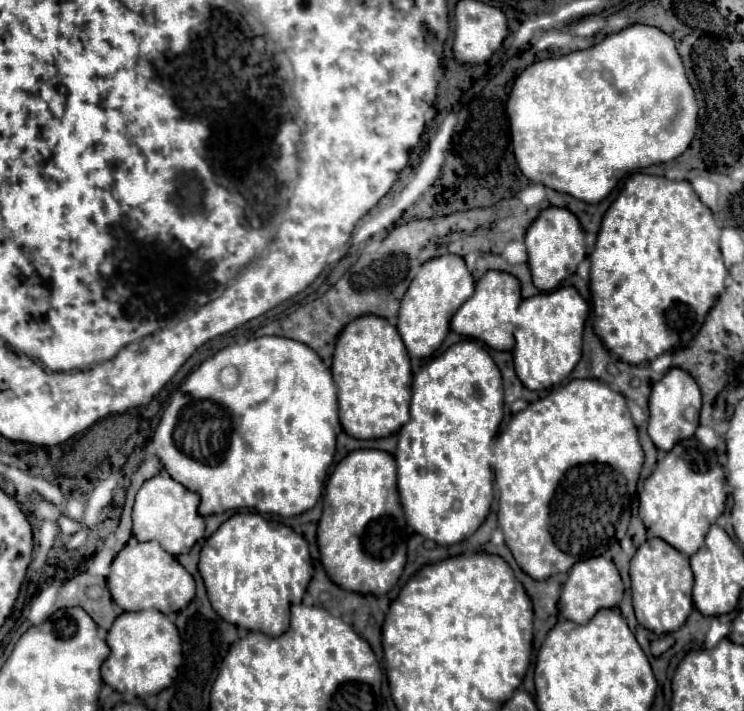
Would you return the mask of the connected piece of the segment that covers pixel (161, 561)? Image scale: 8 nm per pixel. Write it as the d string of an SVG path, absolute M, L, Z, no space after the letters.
M131 540L113 560L111 574L107 576L107 586L115 604L121 606L125 612L155 608L163 614L175 614L183 610L195 596L193 576L177 562L175 556L167 554L155 540Z

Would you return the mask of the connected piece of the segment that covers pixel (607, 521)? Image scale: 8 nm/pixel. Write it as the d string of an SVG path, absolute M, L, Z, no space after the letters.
M571 380L555 390L551 390L545 398L539 398L537 402L531 402L525 410L513 416L509 426L501 432L495 456L493 456L493 468L495 468L495 484L499 488L499 528L505 534L505 544L513 552L513 558L517 560L519 568L529 574L535 580L545 580L553 574L567 572L575 562L601 556L609 550L609 546L615 542L615 526L621 520L627 502L633 502L635 498L635 486L639 480L639 472L643 466L643 450L637 438L637 428L633 424L633 418L627 410L625 398L611 390L607 384L601 384L599 380Z

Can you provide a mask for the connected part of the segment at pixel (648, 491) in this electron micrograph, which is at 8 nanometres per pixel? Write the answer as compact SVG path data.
M689 438L667 452L645 480L643 492L639 494L639 516L653 536L691 556L705 544L709 526L725 510L725 500L727 492L723 468L703 468L697 440Z

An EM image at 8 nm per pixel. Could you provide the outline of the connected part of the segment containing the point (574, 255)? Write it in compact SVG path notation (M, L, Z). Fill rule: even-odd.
M549 206L549 208L541 210L537 220L527 230L525 246L529 252L529 268L533 274L533 284L545 292L557 288L561 284L561 280L575 274L579 262L587 256L585 232L583 232L577 216L573 212L569 212L567 208L557 208L557 206Z

